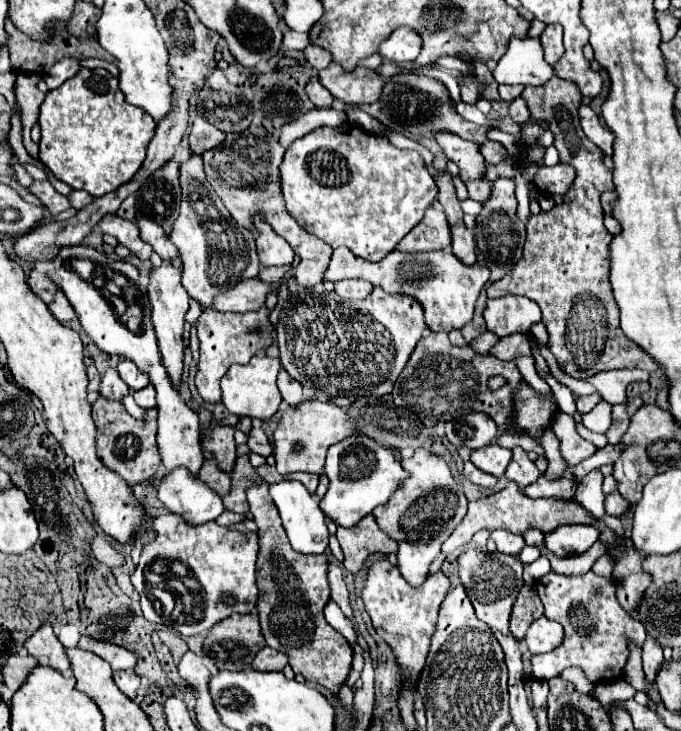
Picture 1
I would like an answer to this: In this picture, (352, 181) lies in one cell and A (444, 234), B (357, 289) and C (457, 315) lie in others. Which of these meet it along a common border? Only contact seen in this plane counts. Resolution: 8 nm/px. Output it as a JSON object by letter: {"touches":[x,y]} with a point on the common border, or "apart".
{"A":{"touches":[412,227]},"B":"apart","C":{"touches":[361,256]}}

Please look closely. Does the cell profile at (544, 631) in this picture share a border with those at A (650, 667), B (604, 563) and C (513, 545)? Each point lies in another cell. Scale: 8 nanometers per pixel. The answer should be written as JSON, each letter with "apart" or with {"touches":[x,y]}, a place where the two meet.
{"A":"apart","B":"apart","C":"apart"}

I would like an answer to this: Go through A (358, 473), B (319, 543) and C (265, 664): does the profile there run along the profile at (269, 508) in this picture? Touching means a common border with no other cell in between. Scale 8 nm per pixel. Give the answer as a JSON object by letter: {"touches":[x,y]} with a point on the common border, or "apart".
{"A":"apart","B":{"touches":[284,527]},"C":{"touches":[280,652]}}

